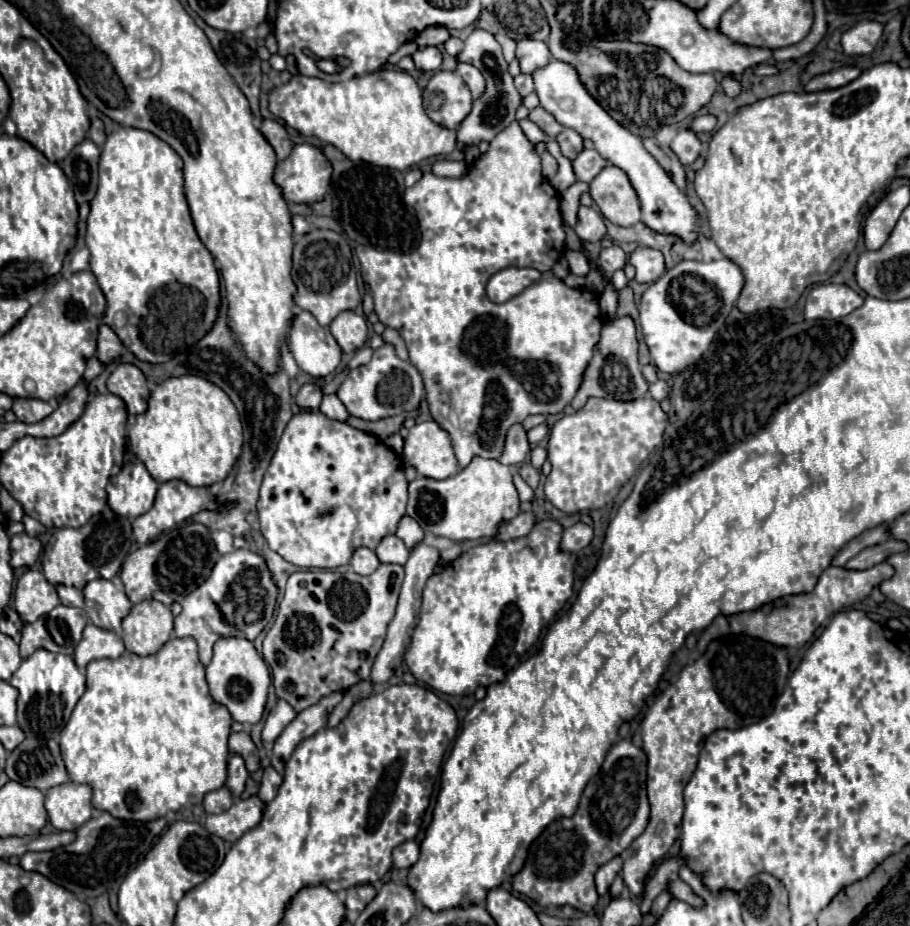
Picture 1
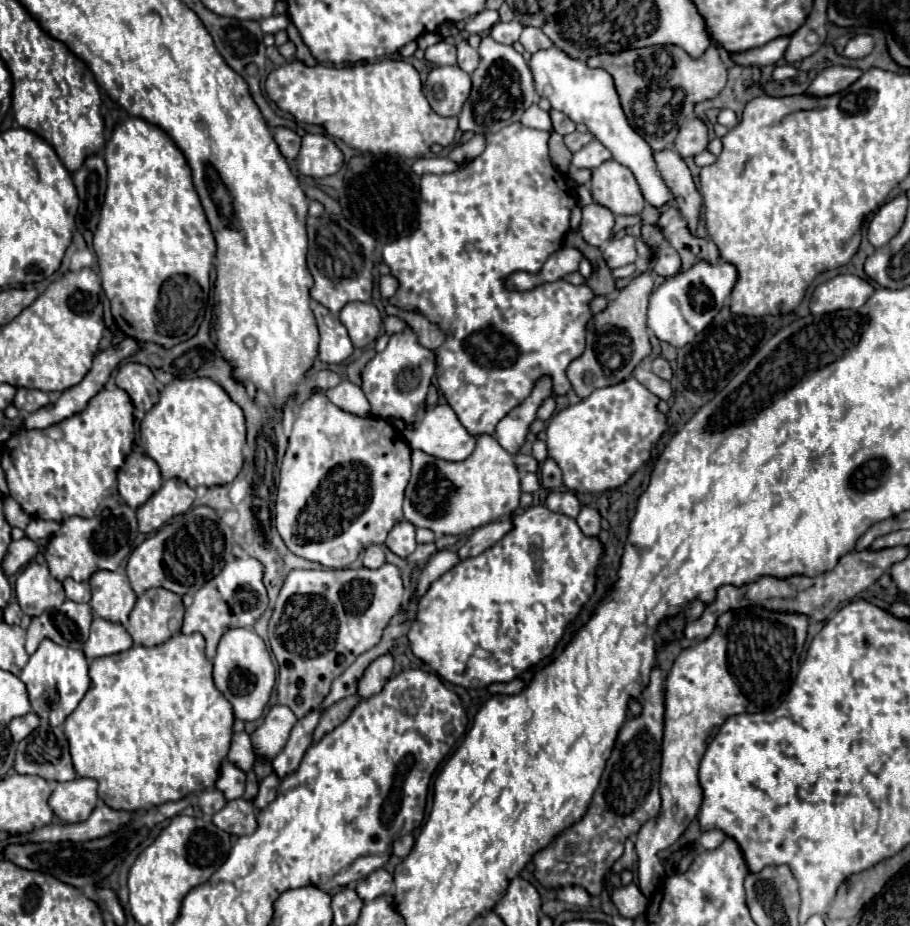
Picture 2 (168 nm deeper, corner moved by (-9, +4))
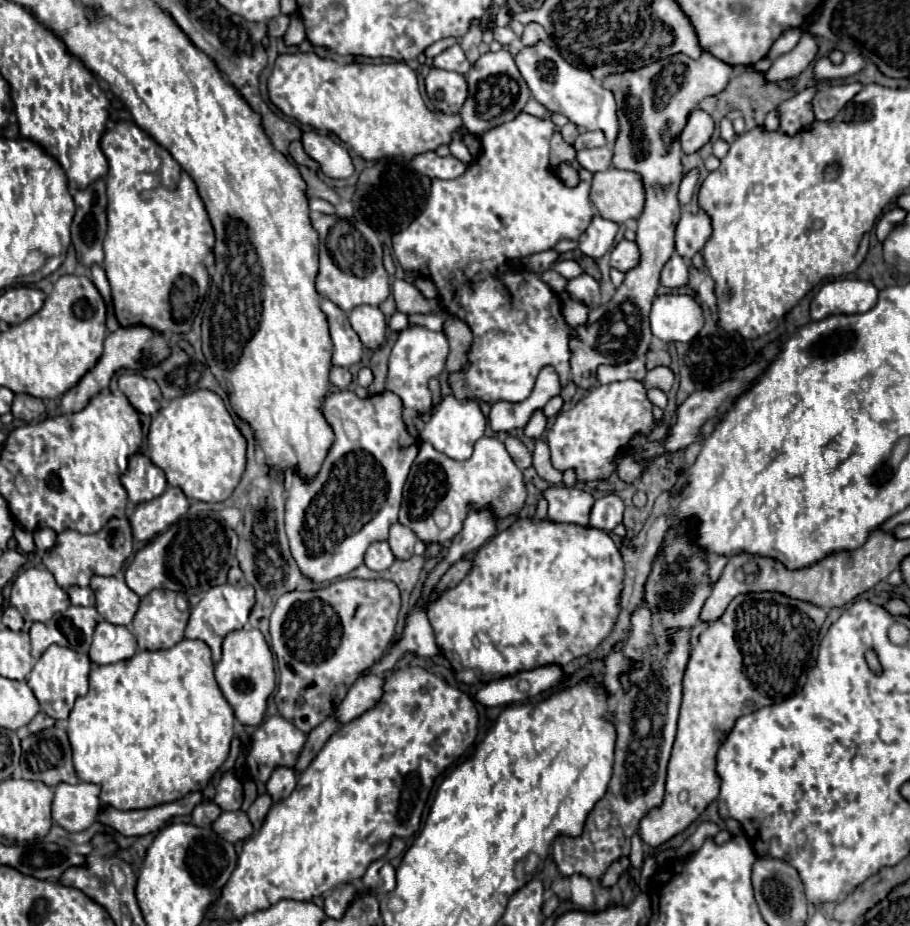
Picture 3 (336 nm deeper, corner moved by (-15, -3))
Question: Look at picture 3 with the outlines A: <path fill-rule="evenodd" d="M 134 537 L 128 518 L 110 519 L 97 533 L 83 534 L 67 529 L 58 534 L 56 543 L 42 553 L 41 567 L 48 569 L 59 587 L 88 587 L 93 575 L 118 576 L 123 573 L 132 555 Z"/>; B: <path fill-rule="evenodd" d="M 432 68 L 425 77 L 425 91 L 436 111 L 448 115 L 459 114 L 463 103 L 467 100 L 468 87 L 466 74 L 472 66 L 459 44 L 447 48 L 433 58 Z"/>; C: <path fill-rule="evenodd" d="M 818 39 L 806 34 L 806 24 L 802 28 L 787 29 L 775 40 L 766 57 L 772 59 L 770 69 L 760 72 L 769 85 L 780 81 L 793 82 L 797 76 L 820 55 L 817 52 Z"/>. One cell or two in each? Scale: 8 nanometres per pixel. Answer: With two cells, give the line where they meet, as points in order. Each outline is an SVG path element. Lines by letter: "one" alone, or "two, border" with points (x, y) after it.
A: one
B: two, border (432, 67), (436, 66), (438, 68), (454, 70), (465, 76)
C: two, border (802, 28), (801, 36), (791, 50), (772, 60)

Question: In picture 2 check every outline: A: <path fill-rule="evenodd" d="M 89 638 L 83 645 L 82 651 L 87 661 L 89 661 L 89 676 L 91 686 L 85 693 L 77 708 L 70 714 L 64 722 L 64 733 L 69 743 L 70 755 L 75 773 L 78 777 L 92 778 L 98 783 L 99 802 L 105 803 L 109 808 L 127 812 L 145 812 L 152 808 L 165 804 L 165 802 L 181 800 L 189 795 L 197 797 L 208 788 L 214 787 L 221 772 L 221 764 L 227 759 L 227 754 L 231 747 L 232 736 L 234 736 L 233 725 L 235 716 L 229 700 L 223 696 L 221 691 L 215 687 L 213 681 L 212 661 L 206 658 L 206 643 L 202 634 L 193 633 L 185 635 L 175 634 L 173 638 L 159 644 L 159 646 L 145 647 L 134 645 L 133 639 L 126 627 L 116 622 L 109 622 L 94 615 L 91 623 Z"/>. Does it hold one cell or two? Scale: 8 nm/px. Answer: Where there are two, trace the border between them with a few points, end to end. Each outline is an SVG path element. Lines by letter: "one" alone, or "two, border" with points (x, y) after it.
A: two, border (134, 645), (123, 651), (95, 657), (89, 662)

